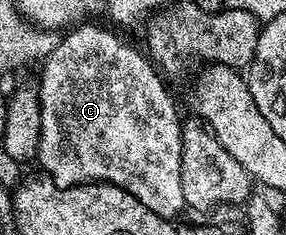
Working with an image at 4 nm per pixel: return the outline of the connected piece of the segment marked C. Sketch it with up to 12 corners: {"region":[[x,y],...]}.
{"region":[[101,26],[40,63],[38,162],[186,209],[166,79]]}

